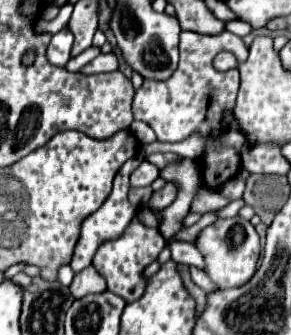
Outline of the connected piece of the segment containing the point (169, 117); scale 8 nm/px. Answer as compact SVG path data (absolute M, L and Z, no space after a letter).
M224 30L218 36L204 36L191 31L182 31L179 42L180 58L178 70L164 82L144 80L140 90L136 90L132 110L134 118L146 122L160 142L180 142L188 138L194 130L202 134L218 136L222 132L222 114L234 108L240 72L238 68L220 72L214 68L214 58L218 52L230 52L236 56L238 64L248 58L248 46L240 36Z

